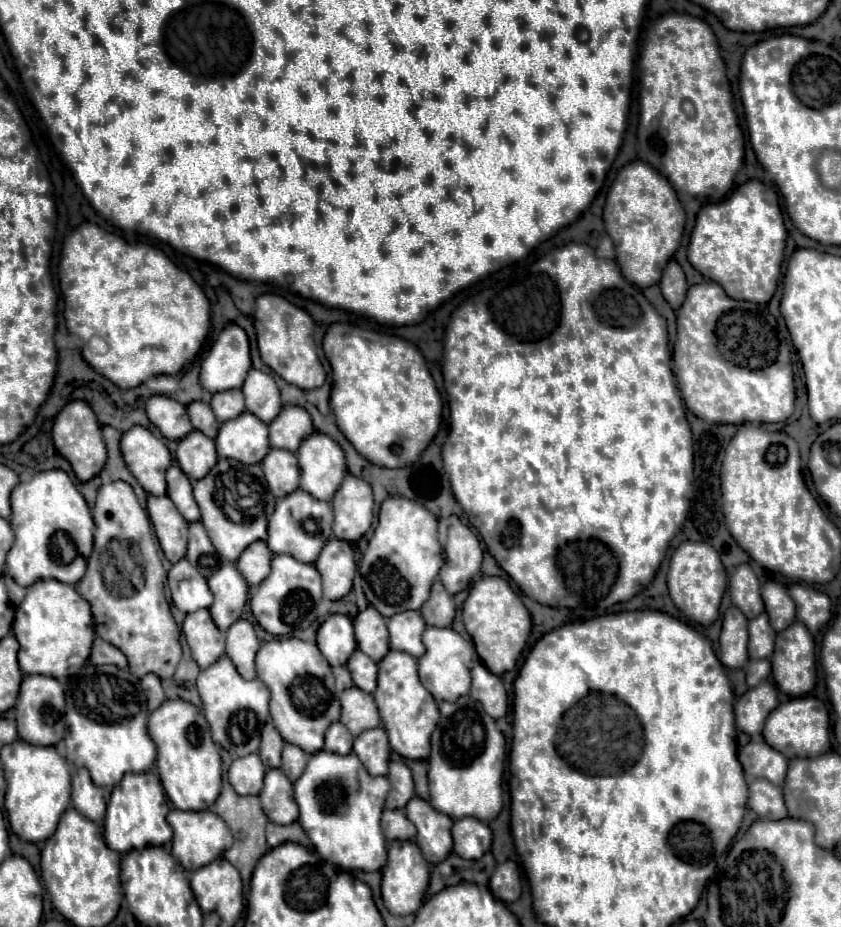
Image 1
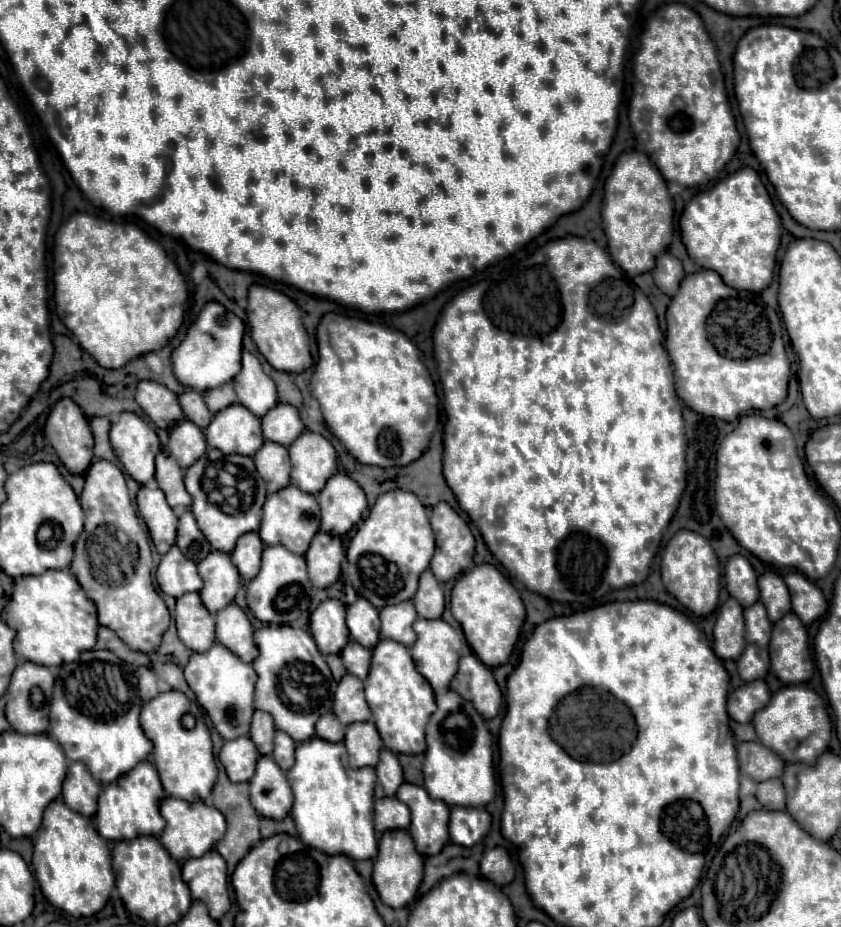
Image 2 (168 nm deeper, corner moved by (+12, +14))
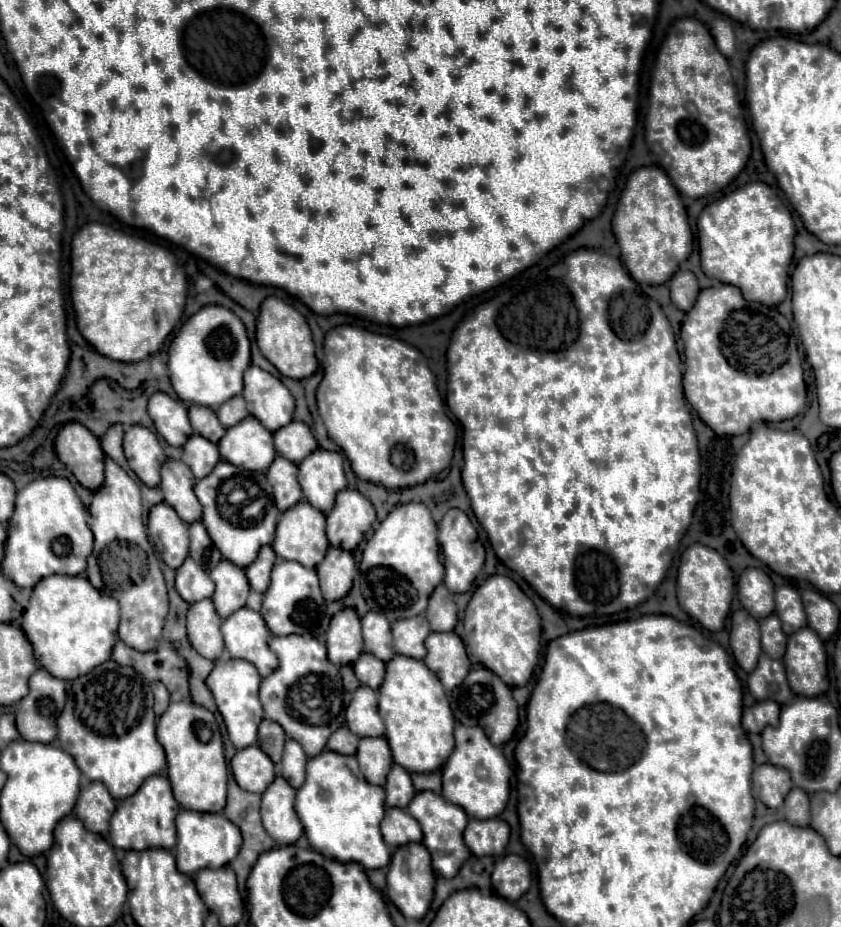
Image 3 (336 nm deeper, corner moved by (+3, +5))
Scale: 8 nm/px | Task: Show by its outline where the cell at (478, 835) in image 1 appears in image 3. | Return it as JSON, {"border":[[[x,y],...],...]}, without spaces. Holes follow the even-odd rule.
{"border":[[[470,819],[464,839],[474,855],[502,855],[510,839],[510,825],[502,819]]]}

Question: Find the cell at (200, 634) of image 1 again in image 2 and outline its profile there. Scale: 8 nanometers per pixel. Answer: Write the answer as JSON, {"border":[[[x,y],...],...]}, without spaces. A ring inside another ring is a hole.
{"border":[[[197,592],[177,598],[175,622],[181,642],[193,652],[205,652],[215,642],[215,618],[205,610]]]}

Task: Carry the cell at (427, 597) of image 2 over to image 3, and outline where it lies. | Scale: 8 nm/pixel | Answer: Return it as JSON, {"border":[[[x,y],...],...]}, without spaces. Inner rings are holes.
{"border":[[[440,583],[428,603],[426,617],[432,631],[452,631],[456,627],[458,615],[456,615],[456,603],[454,595],[446,591],[446,587]]]}

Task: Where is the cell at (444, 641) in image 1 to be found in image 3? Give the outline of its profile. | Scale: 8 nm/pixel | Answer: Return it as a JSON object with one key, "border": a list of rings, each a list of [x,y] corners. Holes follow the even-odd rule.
{"border":[[[430,633],[426,637],[426,649],[428,649],[428,655],[426,655],[424,663],[440,679],[444,689],[450,693],[454,687],[458,687],[458,683],[462,683],[462,679],[470,671],[470,659],[466,655],[462,639],[456,633]]]}

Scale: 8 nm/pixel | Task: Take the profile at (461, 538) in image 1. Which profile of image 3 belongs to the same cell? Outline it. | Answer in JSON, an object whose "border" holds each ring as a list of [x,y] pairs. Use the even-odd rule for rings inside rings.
{"border":[[[450,509],[444,519],[438,523],[438,541],[442,545],[442,553],[444,553],[444,567],[446,567],[446,577],[444,583],[452,593],[464,593],[472,587],[476,575],[482,571],[484,567],[484,545],[478,539],[478,533],[474,529],[474,525],[470,523],[468,515],[460,509]]]}

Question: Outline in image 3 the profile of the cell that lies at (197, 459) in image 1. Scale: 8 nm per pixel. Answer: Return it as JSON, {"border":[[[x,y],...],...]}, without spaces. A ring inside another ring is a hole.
{"border":[[[192,435],[186,441],[186,447],[182,447],[182,461],[190,467],[196,479],[202,479],[220,461],[218,447],[208,439],[202,439],[202,435]]]}

